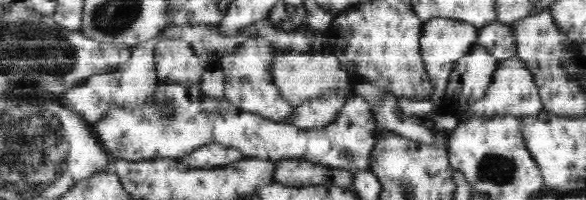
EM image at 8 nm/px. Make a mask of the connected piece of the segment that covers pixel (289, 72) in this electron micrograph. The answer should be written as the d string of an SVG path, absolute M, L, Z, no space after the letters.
M272 45L274 49L276 49L275 58L273 58L272 64L272 81L274 82L274 85L279 89L279 92L281 93L281 98L285 99L287 102L289 102L291 105L294 106L294 108L297 108L298 105L301 105L301 103L305 101L309 101L313 98L319 98L320 96L323 96L324 94L329 93L329 91L333 91L336 89L336 87L342 87L343 90L349 91L351 90L351 81L349 76L346 74L345 70L342 69L342 67L339 67L339 58L335 57L333 53L330 53L329 51L319 51L315 52L310 50L307 52L307 49L303 49L301 52L295 52L293 49L277 49L275 46Z

